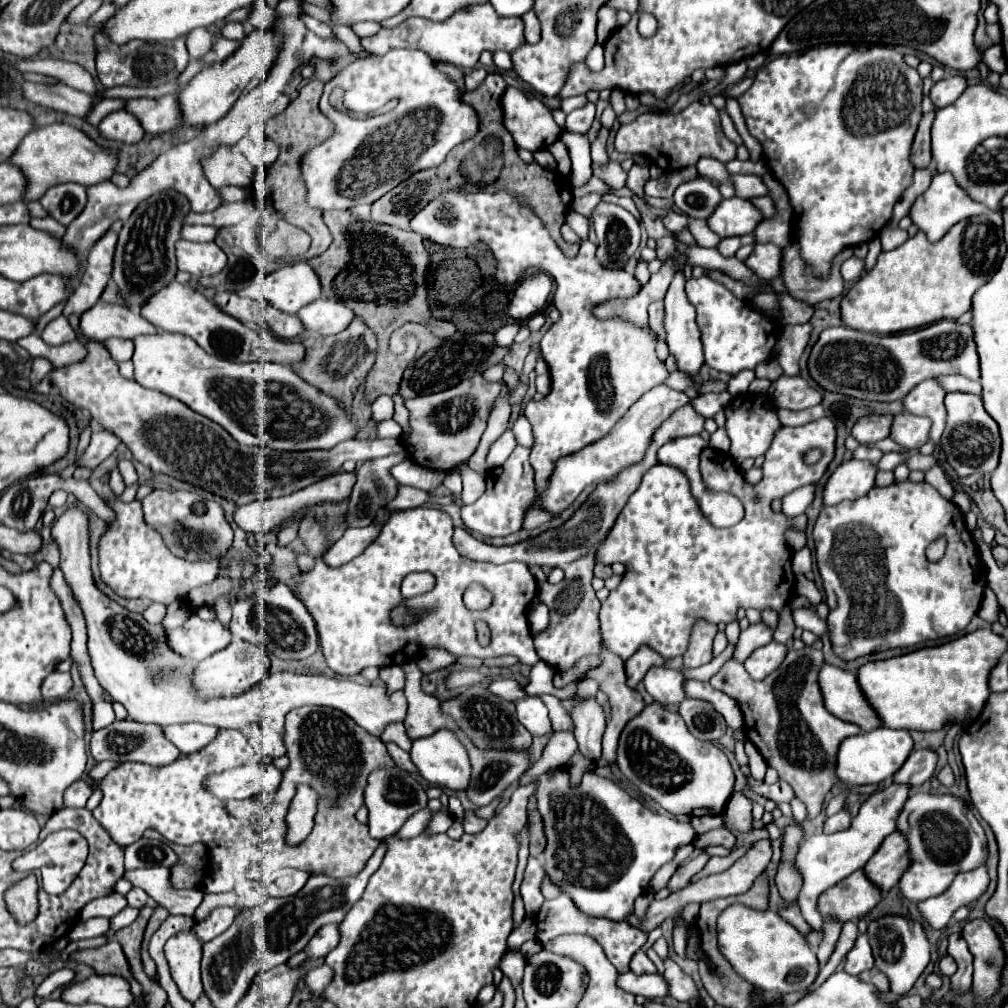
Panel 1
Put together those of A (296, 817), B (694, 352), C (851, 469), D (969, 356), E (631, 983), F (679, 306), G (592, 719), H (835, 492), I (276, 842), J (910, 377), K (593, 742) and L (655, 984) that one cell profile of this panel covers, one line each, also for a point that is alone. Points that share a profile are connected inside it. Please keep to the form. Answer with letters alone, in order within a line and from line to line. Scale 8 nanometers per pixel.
A
B F
C H
D J
E L
G K
I

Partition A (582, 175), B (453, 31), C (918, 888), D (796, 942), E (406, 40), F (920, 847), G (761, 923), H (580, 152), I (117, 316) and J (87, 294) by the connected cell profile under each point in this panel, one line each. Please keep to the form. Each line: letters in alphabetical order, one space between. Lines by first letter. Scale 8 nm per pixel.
A H
B E
C F
D G
I
J

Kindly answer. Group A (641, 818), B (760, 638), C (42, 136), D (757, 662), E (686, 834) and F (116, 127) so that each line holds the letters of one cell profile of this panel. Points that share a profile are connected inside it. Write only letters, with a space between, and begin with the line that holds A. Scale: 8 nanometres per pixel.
A E
B
C
D
F

